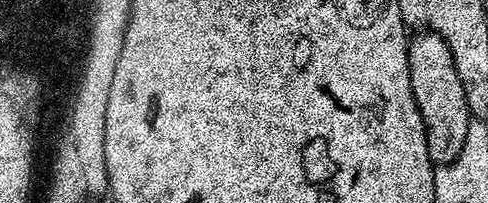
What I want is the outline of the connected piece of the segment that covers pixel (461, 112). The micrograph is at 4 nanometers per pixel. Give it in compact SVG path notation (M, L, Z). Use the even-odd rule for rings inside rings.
M432 30L415 32L408 42L407 63L410 67L410 87L426 128L427 151L433 164L448 165L462 151L472 114L465 88L458 77L449 45Z

